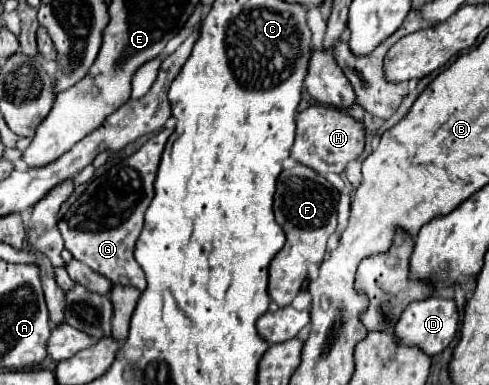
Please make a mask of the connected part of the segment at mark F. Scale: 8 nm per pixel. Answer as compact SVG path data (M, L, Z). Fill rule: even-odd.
M296 165L280 173L274 195L274 215L286 233L286 245L270 263L268 283L268 295L278 303L278 307L290 305L302 289L310 265L320 265L324 261L328 237L336 229L336 207L338 191L310 167Z

